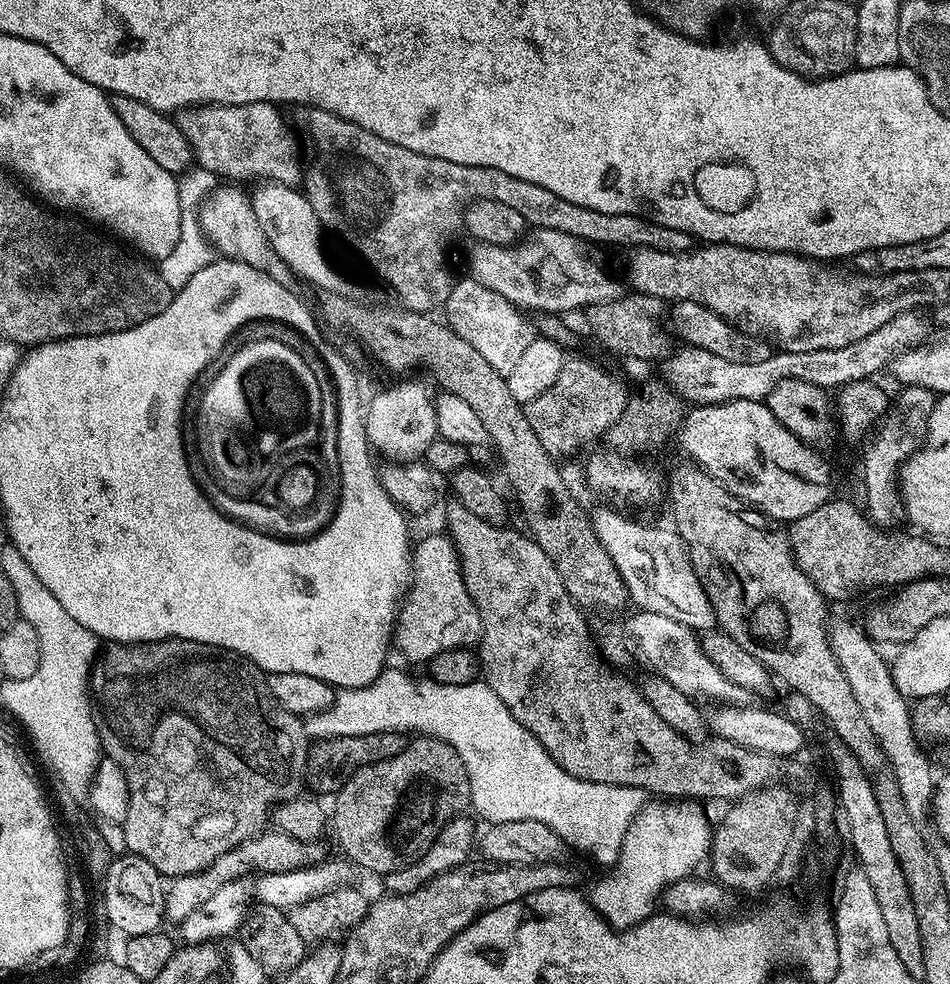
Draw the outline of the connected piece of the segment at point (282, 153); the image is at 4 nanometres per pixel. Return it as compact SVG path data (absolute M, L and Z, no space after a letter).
M254 102L253 104L206 104L183 109L179 113L178 123L186 134L192 147L197 165L212 171L218 178L229 176L229 181L260 180L256 182L275 182L296 186L302 180L302 164L296 157L296 136L290 125L284 121L281 109L275 104Z

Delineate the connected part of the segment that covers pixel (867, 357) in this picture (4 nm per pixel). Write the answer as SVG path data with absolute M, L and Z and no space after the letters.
M907 313L896 315L893 320L880 326L866 338L860 338L844 347L814 351L778 350L767 361L755 364L730 362L707 349L692 345L680 346L672 357L669 355L663 361L665 364L662 379L681 400L696 406L724 404L732 400L763 401L784 378L798 378L812 382L822 389L832 390L832 387L840 388L854 381L869 379L883 365L885 367L901 346L910 342L907 333L909 319L911 317Z

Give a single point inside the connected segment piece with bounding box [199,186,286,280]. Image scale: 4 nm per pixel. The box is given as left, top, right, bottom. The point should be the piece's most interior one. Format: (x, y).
(228, 221)

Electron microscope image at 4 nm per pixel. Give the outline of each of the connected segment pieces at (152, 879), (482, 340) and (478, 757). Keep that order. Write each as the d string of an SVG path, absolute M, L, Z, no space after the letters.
M125 854L117 856L109 866L109 873L105 878L105 910L108 915L109 925L125 937L134 934L150 934L165 923L164 893L165 881L160 872L146 858L138 854Z
M471 278L460 280L453 288L451 285L447 289L442 312L448 315L448 327L466 338L466 342L470 342L470 346L474 346L474 350L478 350L478 354L482 354L482 358L486 358L486 362L490 362L490 366L494 366L494 370L501 374L507 374L514 370L514 366L518 366L518 358L522 358L526 346L530 346L530 342L538 336L533 321L531 324L521 309L502 298L502 294L486 290L486 286Z
M385 667L380 675L368 684L348 686L335 693L334 699L323 711L317 712L303 721L304 731L312 738L329 736L365 736L375 732L402 732L432 736L446 742L466 766L470 782L471 811L481 821L489 825L504 822L517 822L530 819L542 822L560 837L565 845L577 848L580 852L592 854L598 863L611 866L616 863L622 850L622 838L630 830L630 822L639 814L646 803L643 788L634 786L610 786L598 782L586 782L574 778L552 755L536 741L534 734L527 732L510 714L510 710L494 694L487 682L477 678L462 686L440 684L434 679L415 680L400 668Z

